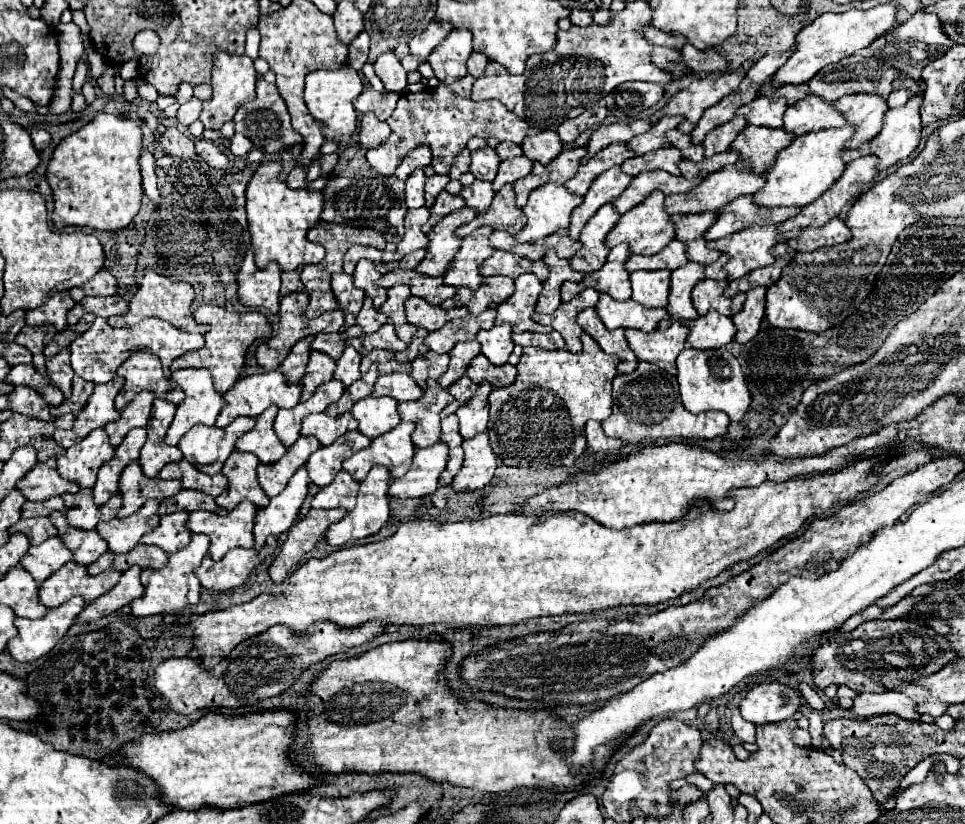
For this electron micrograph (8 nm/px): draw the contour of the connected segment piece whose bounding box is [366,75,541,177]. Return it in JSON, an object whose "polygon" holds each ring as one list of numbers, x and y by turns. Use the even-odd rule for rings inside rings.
{"polygon":[[466,75,452,85,440,85,436,91,420,91,420,93,402,93,394,113,386,119,392,129,392,135,386,143,366,153,370,167,380,175,394,175,400,161,416,147,428,145,432,149,432,167,440,175,448,175,454,157,466,147,470,137,496,137,498,141,522,143,528,136,541,132,541,129,526,125,512,111,508,111,500,101,482,101,476,103,470,99,470,89,474,85,474,77]]}

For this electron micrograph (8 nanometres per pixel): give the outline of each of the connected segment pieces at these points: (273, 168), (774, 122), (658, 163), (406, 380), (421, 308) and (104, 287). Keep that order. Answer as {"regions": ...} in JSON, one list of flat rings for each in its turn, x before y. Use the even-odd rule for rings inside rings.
{"regions":[[[262,163,246,187,246,211,252,235,252,247,256,253,256,267,264,269,270,261,278,261,284,271,304,267,308,263,320,263,324,259,324,247,308,241,308,231,320,221,322,193,308,189,290,189,280,181,280,163]],[[758,97,752,103,740,107,738,115,744,115,748,123,752,125,766,125,766,127,782,127,784,111,788,109,788,103,784,97,772,99,772,97]],[[664,147,658,151,646,153,646,155,632,157,628,161,624,161,622,167,628,175,638,175,642,171,654,171,654,169,664,169,670,175,680,175,680,169,678,169,680,161,682,161,680,151,676,151,674,147]],[[388,373,388,375,380,375,376,379,374,397,394,397,398,401,416,401,422,397,422,389,416,385,416,381,408,375,408,373]],[[410,297,406,301,406,317,408,317,408,323,412,323,416,327,424,327,428,331,436,331,444,323,448,323,450,319,466,317,466,315,468,315,468,309,466,307,454,307,450,311,446,311,440,305,432,307,426,299,420,299,420,297]],[[100,269,94,279,90,279,88,283,84,283,82,287,74,287,70,291,70,297,74,301,80,301,86,295,106,297,106,295,116,295,116,293,118,293,118,283,116,283,114,275,108,269]]]}

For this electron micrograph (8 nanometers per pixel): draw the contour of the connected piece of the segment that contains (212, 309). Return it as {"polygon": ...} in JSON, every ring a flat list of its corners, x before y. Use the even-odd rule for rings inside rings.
{"polygon":[[200,305,194,311,194,319,208,323,212,329,204,335,206,337,206,345,200,351,190,351,178,359,172,361,170,371,176,369,184,369,184,367,206,367,212,371,214,377,214,387,218,393,226,393,240,377,240,369,244,365,244,357,246,357,246,349,260,337,264,337,266,333,272,331,268,319,258,313,258,311,248,311,248,313,236,313,236,311,226,311,224,307,218,305]]}

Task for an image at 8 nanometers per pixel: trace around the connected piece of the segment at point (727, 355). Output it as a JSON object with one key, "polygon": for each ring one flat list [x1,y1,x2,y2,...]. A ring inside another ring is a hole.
{"polygon":[[686,347,676,359,676,367,678,367,678,385,680,385,682,405,688,411,702,413,702,411,720,409,730,417,730,421,740,421,742,415,748,411,750,391,746,387,744,373,740,369,738,359,726,347,704,349,704,351]]}

